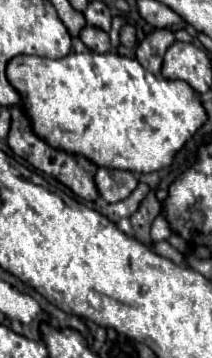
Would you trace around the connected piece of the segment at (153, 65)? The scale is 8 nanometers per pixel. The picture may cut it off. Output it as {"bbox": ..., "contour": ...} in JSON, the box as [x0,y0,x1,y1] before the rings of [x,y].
{"bbox":[136,28,174,76],"contour":[[[154,28],[152,32],[148,32],[144,36],[142,42],[138,42],[136,46],[136,60],[150,70],[154,76],[160,76],[160,68],[162,68],[162,58],[166,48],[174,42],[174,34],[170,30],[164,28]]]}

